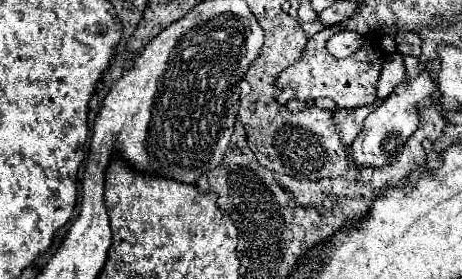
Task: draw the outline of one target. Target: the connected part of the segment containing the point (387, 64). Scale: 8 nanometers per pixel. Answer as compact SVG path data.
M392 53L386 57L386 61L382 63L382 71L380 71L380 79L376 83L376 91L378 91L378 99L386 99L396 85L400 85L406 79L406 69L404 69L404 59L400 53Z

